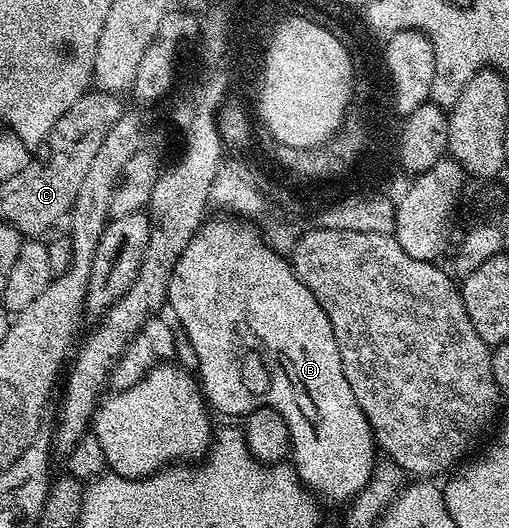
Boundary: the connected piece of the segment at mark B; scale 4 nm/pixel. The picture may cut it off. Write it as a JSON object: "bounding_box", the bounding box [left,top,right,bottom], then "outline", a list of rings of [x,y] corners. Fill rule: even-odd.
{"bounding_box":[167,217,379,505],"outline":[[[213,217],[206,218],[205,222],[202,223],[201,227],[195,233],[195,237],[191,241],[191,245],[187,245],[187,249],[183,249],[183,257],[179,257],[179,265],[175,267],[175,273],[171,279],[171,285],[169,286],[169,297],[167,300],[168,306],[171,308],[173,306],[173,311],[177,314],[176,322],[179,324],[181,322],[181,327],[185,330],[186,335],[189,337],[190,343],[193,345],[193,355],[197,358],[197,371],[196,374],[199,376],[199,386],[204,394],[206,404],[214,412],[217,411],[221,415],[233,415],[238,411],[241,417],[249,415],[255,409],[260,407],[270,407],[275,409],[275,413],[279,413],[279,417],[283,417],[283,421],[287,421],[287,429],[289,430],[289,442],[291,444],[291,463],[292,466],[297,468],[297,477],[309,488],[310,491],[316,493],[326,504],[329,503],[342,503],[342,505],[348,504],[352,500],[354,495],[359,494],[364,487],[369,483],[369,478],[373,475],[373,469],[375,464],[379,459],[379,448],[375,442],[375,436],[371,425],[367,421],[367,417],[363,413],[363,409],[359,409],[359,401],[355,401],[355,393],[351,393],[351,385],[347,385],[347,377],[343,373],[343,361],[339,357],[339,345],[335,341],[335,333],[331,329],[331,321],[327,321],[327,313],[323,313],[321,308],[321,302],[313,296],[311,289],[307,289],[307,285],[303,285],[303,281],[299,281],[299,277],[293,271],[293,264],[284,254],[273,250],[266,239],[264,234],[257,232],[255,228],[252,227],[252,222],[240,221],[233,217],[221,217],[225,219],[213,219]]]}

